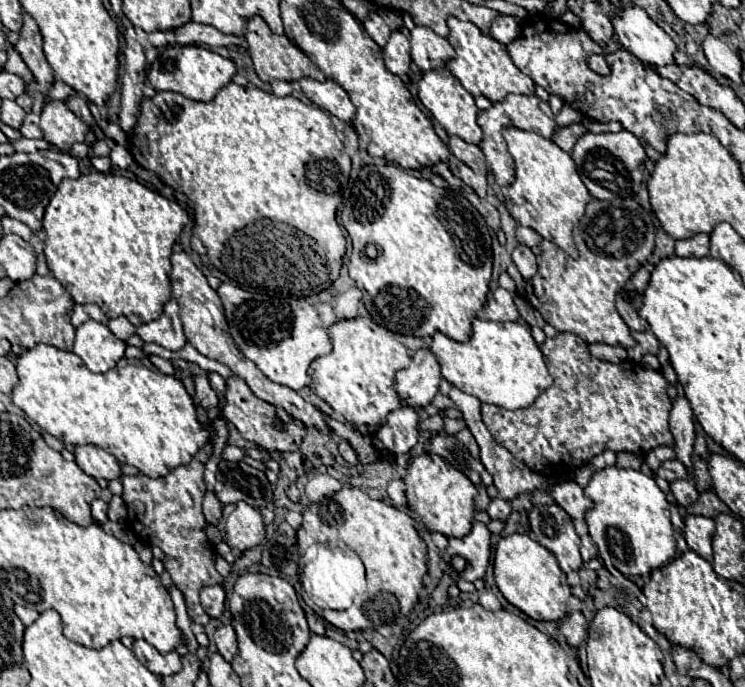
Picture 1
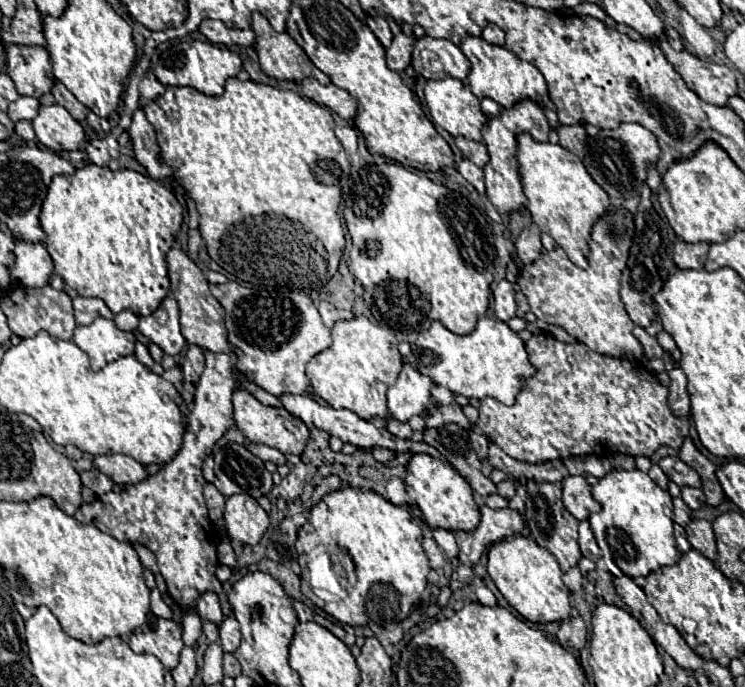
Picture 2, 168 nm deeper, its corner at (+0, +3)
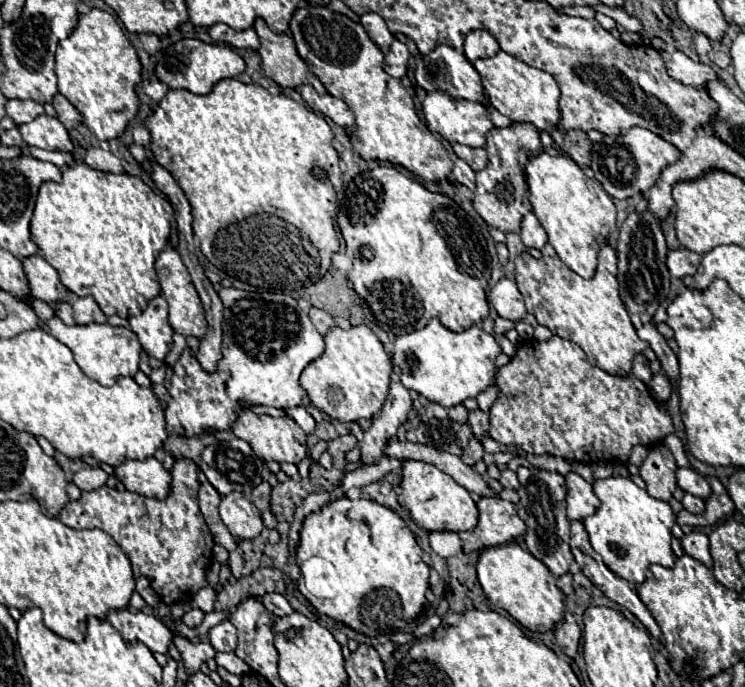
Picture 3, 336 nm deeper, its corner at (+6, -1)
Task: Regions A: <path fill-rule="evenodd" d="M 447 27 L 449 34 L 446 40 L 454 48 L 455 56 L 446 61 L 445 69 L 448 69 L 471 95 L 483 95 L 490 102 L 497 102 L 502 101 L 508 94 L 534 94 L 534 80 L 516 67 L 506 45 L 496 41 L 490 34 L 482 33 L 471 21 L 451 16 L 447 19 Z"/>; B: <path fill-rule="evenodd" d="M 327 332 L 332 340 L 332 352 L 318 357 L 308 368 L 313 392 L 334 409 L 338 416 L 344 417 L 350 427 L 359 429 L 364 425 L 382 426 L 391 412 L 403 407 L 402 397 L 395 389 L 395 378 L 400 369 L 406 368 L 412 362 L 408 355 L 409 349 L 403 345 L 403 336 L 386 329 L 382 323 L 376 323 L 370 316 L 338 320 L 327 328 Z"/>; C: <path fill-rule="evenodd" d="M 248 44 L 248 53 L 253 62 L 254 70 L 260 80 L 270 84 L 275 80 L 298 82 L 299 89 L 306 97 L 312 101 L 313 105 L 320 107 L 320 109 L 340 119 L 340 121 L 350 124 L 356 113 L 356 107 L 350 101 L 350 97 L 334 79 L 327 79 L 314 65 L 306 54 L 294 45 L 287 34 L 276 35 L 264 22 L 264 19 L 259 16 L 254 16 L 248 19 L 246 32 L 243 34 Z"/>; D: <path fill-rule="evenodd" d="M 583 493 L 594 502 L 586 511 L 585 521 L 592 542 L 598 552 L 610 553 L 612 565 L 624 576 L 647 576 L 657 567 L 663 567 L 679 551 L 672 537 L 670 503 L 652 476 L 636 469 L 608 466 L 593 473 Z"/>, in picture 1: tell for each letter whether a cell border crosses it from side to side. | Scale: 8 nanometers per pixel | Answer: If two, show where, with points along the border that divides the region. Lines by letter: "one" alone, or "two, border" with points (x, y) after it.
A: one
B: one
C: two, border (326, 80), (321, 81), (309, 76), (302, 76), (298, 82)
D: one

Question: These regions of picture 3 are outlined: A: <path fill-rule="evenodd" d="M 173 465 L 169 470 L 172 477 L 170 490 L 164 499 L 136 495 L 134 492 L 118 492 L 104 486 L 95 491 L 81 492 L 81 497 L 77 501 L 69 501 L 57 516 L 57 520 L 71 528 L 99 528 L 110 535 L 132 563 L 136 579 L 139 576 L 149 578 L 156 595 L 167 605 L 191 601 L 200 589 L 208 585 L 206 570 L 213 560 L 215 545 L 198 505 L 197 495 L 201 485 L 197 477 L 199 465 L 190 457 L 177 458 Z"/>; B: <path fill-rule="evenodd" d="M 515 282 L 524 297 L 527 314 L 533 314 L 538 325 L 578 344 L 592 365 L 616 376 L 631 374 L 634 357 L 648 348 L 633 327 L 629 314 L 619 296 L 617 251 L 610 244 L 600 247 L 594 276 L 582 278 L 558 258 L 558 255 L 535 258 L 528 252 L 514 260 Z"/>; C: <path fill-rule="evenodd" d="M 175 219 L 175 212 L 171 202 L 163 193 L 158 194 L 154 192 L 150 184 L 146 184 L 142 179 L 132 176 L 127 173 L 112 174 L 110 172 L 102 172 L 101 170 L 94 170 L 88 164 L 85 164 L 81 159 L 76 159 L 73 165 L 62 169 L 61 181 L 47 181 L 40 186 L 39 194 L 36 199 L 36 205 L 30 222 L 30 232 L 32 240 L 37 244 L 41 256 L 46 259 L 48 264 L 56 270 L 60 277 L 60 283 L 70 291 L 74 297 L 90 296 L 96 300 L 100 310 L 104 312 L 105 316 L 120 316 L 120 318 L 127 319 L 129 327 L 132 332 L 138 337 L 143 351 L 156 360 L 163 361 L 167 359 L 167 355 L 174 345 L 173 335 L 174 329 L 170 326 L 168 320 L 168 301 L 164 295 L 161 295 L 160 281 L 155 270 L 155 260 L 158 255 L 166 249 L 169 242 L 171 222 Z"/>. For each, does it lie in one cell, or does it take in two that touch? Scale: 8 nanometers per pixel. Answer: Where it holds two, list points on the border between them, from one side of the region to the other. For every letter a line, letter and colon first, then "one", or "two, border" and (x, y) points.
A: one
B: one
C: two, border (161, 295), (156, 295), (140, 313), (126, 318)

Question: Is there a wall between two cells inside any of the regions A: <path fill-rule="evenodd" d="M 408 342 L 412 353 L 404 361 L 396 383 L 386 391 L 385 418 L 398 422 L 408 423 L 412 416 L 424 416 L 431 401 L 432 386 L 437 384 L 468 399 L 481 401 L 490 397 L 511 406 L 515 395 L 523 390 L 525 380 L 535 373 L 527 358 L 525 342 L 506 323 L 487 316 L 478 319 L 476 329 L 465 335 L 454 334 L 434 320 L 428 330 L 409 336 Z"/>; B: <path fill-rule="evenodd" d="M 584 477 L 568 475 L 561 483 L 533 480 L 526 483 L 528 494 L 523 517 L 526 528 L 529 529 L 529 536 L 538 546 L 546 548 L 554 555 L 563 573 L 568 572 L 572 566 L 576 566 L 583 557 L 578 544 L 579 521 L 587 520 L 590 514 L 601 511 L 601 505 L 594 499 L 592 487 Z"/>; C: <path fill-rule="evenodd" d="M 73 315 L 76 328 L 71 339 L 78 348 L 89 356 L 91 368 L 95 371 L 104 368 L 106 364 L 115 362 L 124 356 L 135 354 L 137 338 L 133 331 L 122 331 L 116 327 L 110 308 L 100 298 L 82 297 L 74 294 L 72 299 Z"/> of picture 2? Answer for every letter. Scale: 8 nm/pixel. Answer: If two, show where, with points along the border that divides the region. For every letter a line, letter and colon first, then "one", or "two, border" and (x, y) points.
A: two, border (404, 361), (420, 373), (435, 384)
B: two, border (561, 483), (563, 505), (578, 521)
C: two, border (111, 318), (101, 316), (96, 317), (87, 325), (76, 325)

